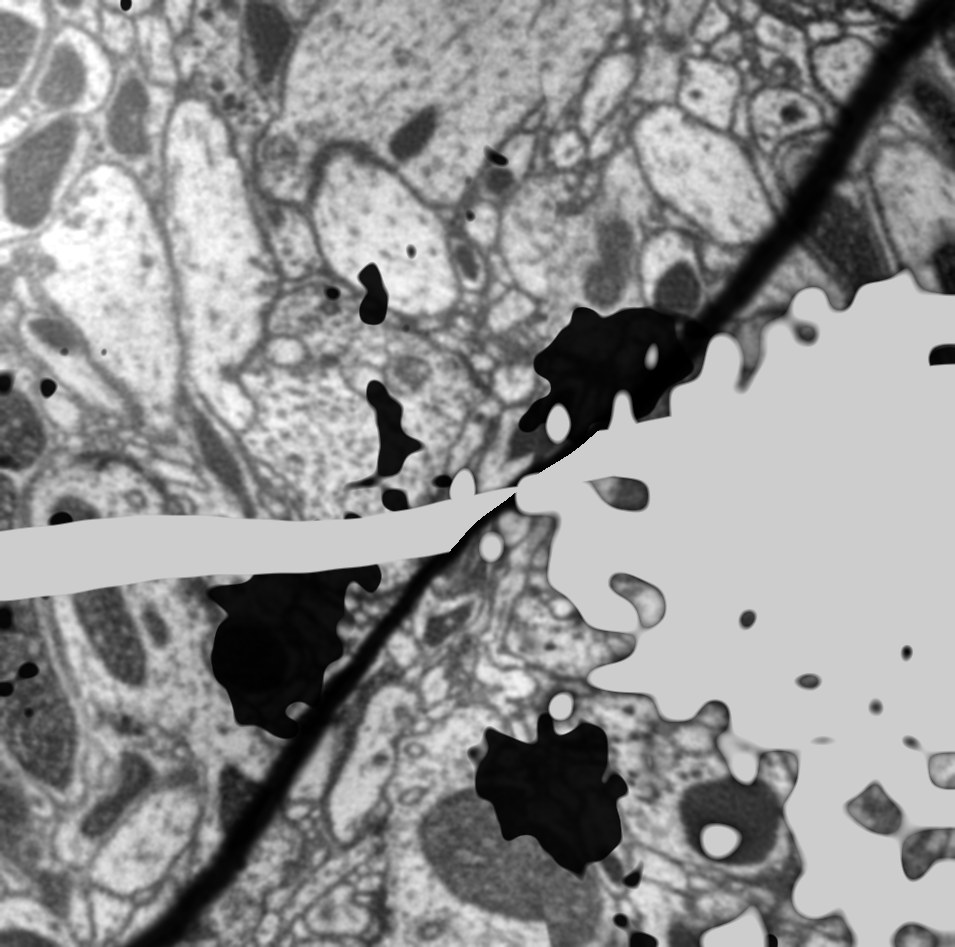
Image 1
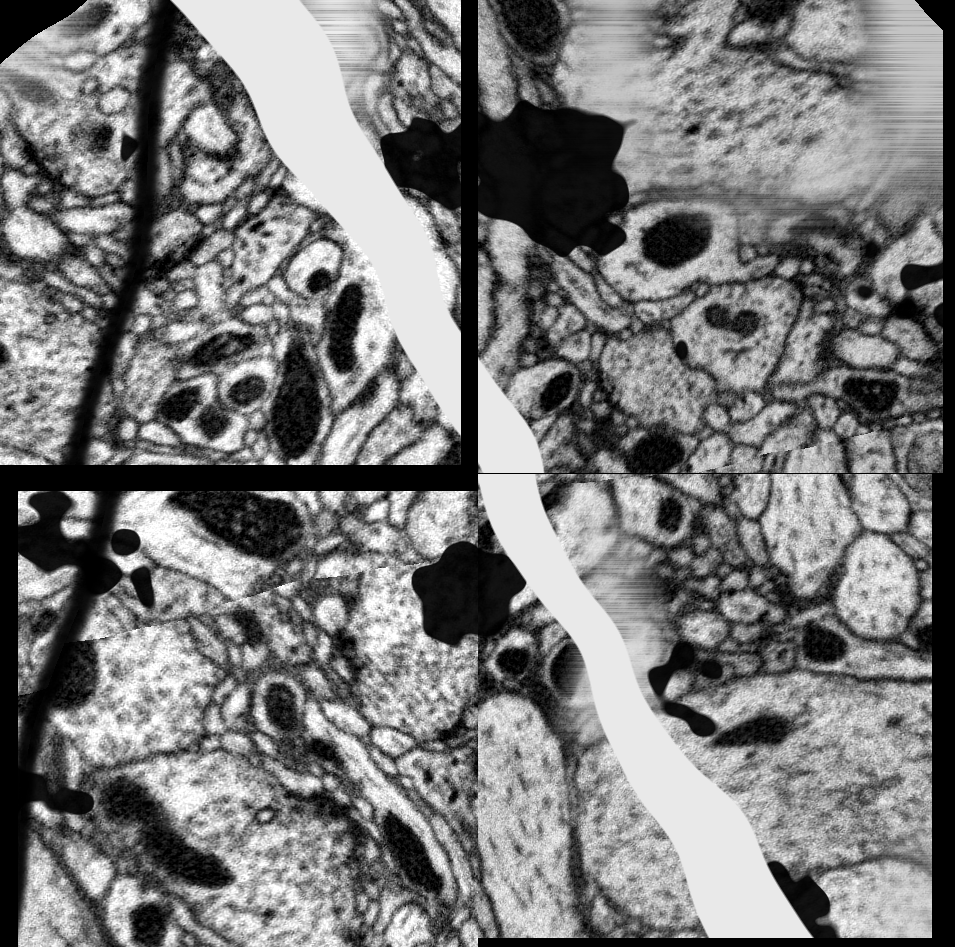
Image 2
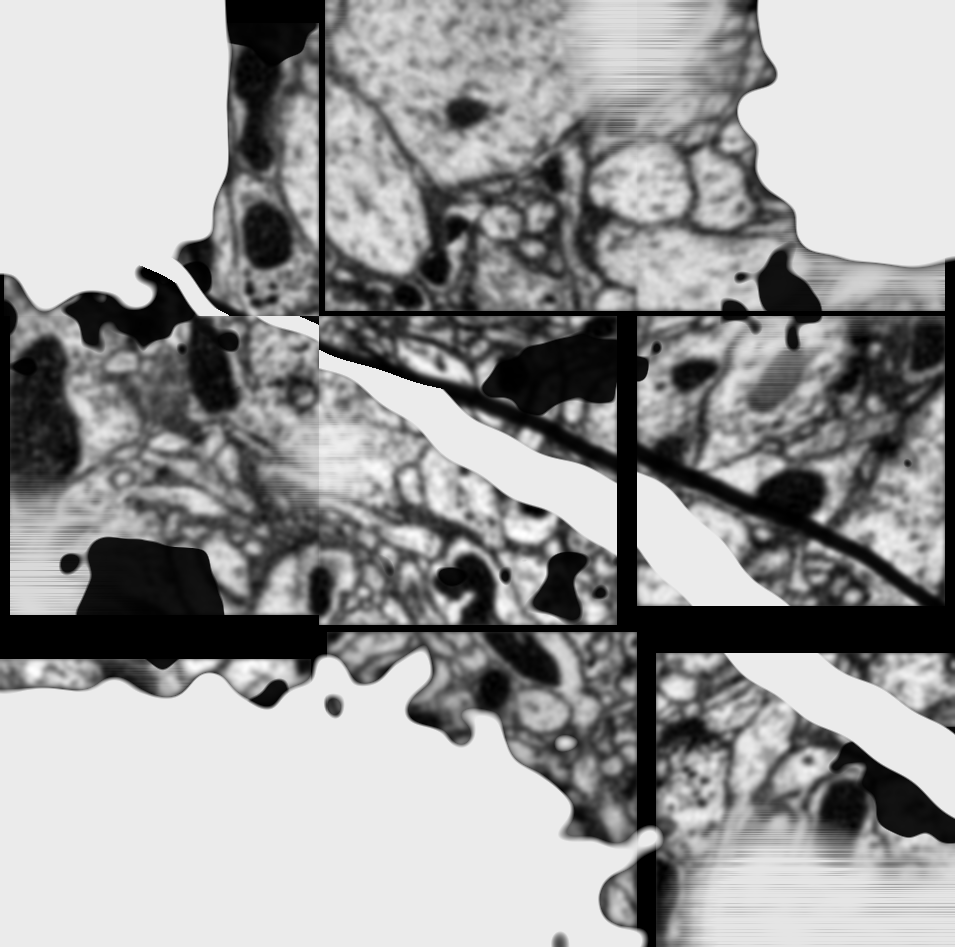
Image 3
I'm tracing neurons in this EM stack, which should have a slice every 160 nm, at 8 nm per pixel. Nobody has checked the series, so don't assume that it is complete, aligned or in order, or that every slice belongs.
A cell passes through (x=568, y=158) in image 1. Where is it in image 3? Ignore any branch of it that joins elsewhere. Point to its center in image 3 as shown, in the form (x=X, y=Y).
(x=502, y=223)

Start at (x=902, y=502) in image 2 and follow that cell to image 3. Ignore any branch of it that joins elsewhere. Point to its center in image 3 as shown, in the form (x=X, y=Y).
(x=719, y=208)

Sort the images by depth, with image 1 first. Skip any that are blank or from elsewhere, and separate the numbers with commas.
1, 3, 2

